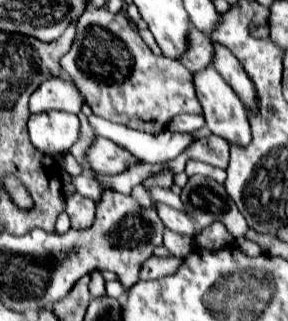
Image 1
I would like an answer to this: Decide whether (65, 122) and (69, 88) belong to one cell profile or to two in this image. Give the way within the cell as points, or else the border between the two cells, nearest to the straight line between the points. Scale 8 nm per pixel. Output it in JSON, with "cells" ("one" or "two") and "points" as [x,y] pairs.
{"cells":"two","points":[[30,114],[38,114],[38,112],[52,110],[59,110],[64,112],[67,111],[67,113],[77,114]]}

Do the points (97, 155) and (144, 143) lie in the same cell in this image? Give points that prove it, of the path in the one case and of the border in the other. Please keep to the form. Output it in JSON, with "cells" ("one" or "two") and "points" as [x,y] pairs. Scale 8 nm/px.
{"cells":"two","points":[[98,136],[106,137],[117,143],[117,145],[128,149],[138,161]]}

